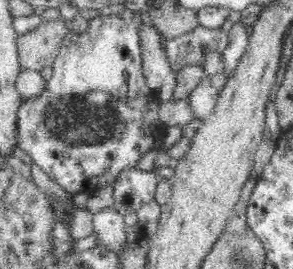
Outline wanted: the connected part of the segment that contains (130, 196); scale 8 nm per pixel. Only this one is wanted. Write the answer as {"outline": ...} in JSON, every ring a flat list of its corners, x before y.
{"outline":[[145,166,123,170,114,182,114,208,124,216,137,213,154,200,160,182,159,175]]}

